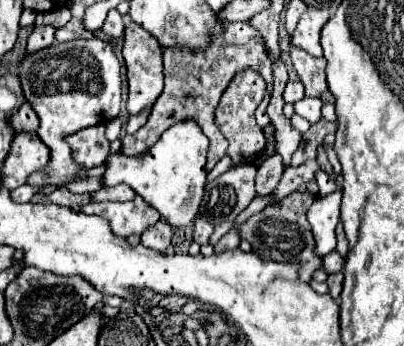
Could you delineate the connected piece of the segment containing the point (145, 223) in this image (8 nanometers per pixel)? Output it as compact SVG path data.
M135 195L133 201L127 203L91 203L83 205L81 211L85 215L105 217L111 225L111 231L117 237L127 239L129 235L141 235L145 229L153 227L161 215L143 197Z

